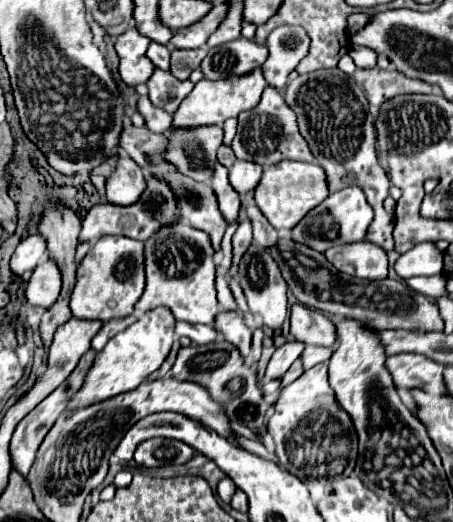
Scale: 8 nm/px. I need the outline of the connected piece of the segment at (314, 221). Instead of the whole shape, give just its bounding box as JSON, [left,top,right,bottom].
[291,186,373,252]

